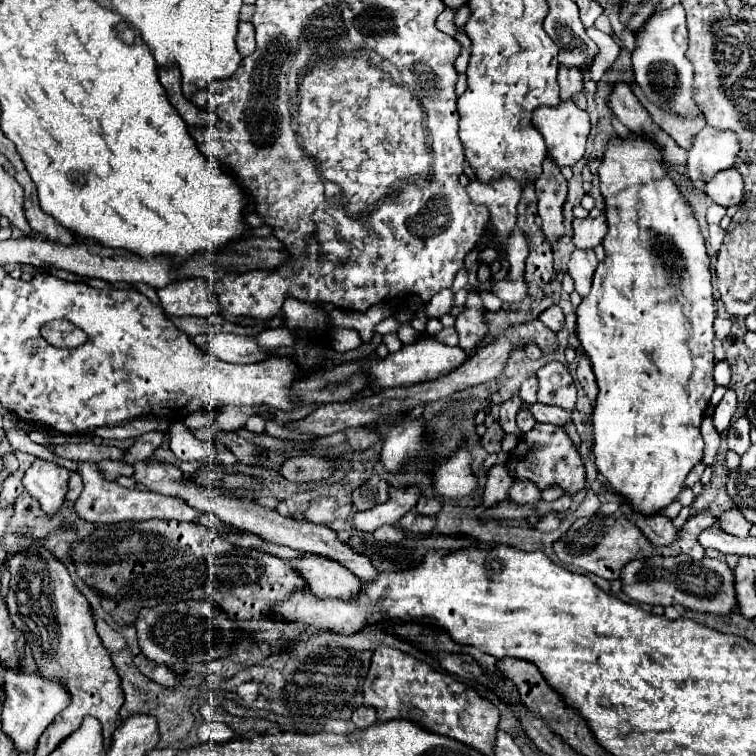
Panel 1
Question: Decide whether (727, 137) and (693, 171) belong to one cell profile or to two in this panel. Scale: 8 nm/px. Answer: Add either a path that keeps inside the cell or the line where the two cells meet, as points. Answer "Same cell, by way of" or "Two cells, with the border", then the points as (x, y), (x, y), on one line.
Same cell, by way of (696, 159)

